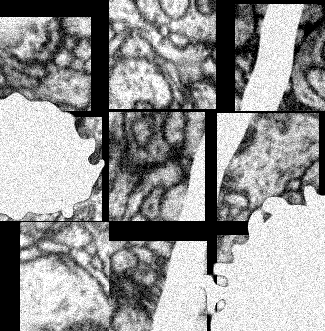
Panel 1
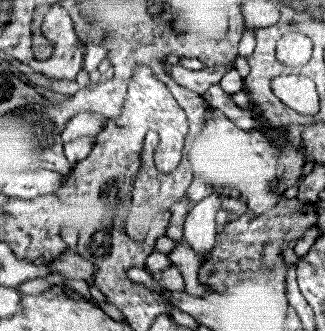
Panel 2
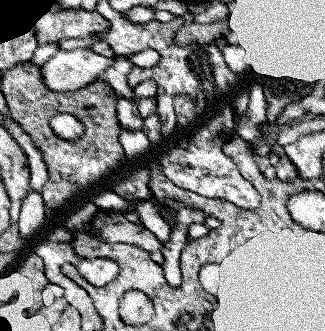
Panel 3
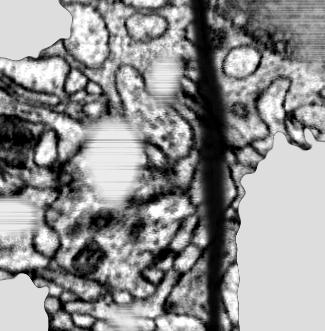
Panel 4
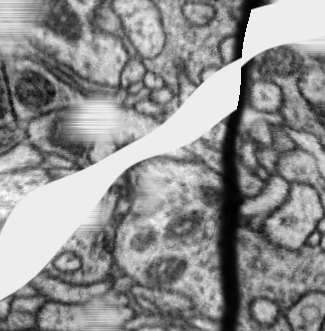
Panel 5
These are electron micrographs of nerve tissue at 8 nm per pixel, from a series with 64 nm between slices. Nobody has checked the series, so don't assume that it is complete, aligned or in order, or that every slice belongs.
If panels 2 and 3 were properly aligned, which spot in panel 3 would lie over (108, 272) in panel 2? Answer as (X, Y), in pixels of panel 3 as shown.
(179, 44)

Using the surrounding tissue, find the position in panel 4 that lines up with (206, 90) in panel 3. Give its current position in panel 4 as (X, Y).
(96, 232)

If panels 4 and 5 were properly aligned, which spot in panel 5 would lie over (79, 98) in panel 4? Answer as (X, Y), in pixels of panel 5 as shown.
(136, 86)

